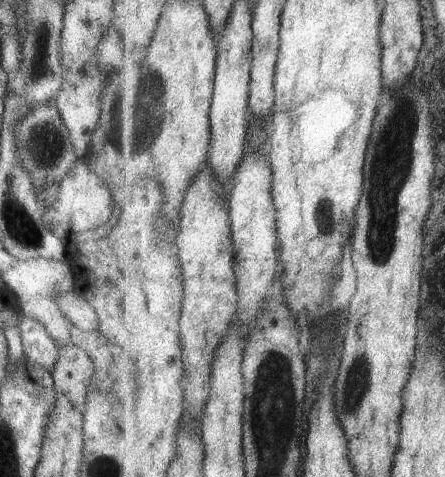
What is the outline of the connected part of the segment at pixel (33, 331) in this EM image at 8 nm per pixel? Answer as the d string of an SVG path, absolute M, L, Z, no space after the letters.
M22 316L19 327L23 357L45 368L49 373L58 358L58 348L40 321Z

